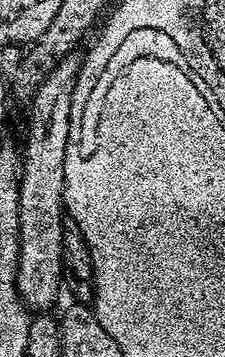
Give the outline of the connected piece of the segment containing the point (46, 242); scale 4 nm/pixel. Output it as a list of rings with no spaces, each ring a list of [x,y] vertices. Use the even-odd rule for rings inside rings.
[[[79,52],[66,55],[66,59],[62,59],[62,63],[58,63],[50,75],[46,75],[27,106],[28,134],[24,141],[22,137],[24,173],[20,176],[18,195],[20,254],[16,268],[16,290],[20,293],[20,300],[32,311],[51,310],[48,308],[55,303],[60,293],[60,276],[66,273],[62,247],[63,221],[66,218],[63,169],[70,157],[67,153],[68,136],[74,133],[70,107],[81,64]]]

